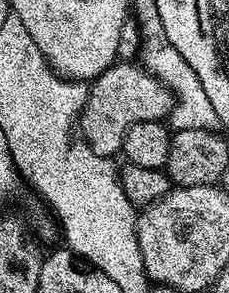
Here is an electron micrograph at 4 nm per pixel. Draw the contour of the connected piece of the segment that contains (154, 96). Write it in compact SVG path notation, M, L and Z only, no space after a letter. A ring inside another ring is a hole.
M116 61L90 84L83 111L79 114L78 134L93 153L118 156L123 150L125 133L141 121L163 121L170 116L175 96L157 77L153 77L135 61Z

